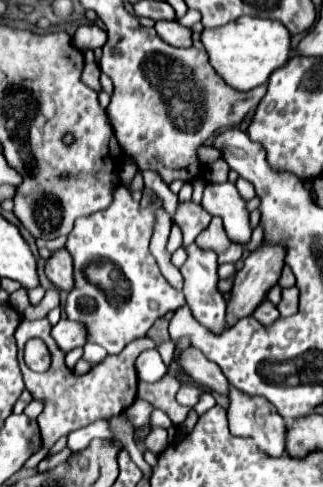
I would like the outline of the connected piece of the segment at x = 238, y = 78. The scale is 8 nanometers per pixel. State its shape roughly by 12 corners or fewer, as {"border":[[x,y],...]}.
{"border":[[243,16],[205,28],[213,68],[235,90],[267,84],[291,34]]}

